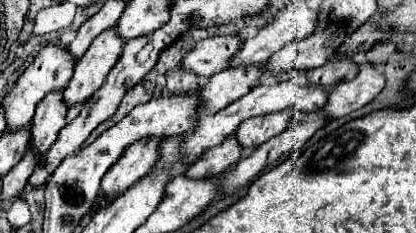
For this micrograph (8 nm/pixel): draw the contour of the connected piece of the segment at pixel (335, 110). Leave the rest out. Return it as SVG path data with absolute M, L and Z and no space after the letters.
M365 62L361 66L361 72L353 80L343 80L329 92L327 104L325 108L321 108L321 114L327 118L347 116L371 102L383 90L383 86L383 74L373 64Z

